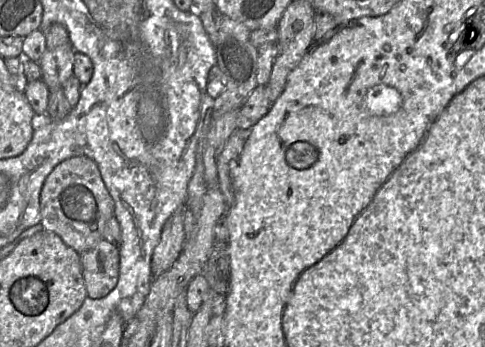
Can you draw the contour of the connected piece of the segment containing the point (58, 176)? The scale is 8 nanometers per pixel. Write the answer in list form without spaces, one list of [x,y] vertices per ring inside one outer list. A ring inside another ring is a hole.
[[[84,156],[61,162],[47,176],[40,194],[40,211],[44,230],[57,234],[79,255],[94,248],[104,238],[107,222],[115,217],[114,201],[97,164]]]

